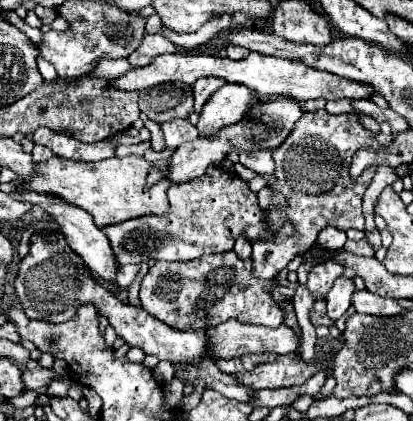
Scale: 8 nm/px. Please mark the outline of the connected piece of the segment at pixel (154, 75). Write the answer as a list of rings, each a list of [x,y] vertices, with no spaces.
[[[251,52],[243,60],[229,60],[229,58],[211,56],[211,54],[157,56],[155,64],[149,64],[147,68],[133,68],[129,74],[115,80],[115,88],[145,90],[145,88],[151,88],[151,86],[157,86],[163,82],[177,82],[177,80],[181,80],[185,84],[193,84],[197,78],[203,78],[203,76],[217,76],[229,84],[243,84],[261,96],[285,96],[285,98],[295,98],[297,102],[307,102],[307,100],[317,100],[317,98],[323,98],[323,100],[365,98],[365,100],[369,100],[375,94],[375,88],[369,84],[347,80],[347,78],[341,78],[341,76],[335,76],[329,72],[319,72],[297,60],[283,60],[283,58],[263,56],[257,52]]]

